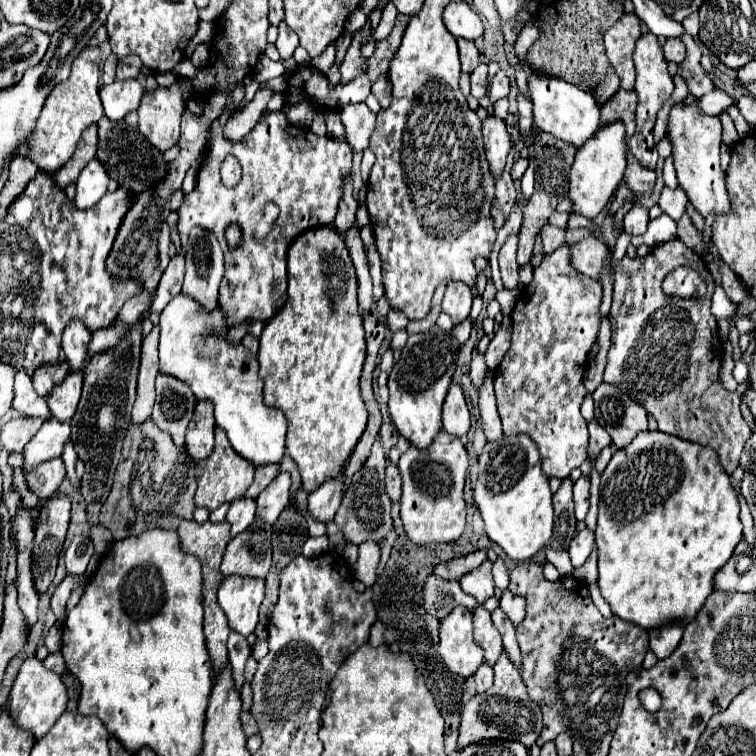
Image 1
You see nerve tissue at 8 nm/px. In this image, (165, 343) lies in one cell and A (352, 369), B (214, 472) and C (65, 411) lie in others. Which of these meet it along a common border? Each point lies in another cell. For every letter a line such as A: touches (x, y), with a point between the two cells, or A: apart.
A: touches (272, 406)
B: touches (234, 448)
C: apart

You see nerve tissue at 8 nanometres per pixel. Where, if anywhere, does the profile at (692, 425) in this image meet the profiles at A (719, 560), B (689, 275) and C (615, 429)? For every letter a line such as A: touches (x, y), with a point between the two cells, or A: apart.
A: touches (702, 446)
B: touches (681, 296)
C: touches (620, 389)

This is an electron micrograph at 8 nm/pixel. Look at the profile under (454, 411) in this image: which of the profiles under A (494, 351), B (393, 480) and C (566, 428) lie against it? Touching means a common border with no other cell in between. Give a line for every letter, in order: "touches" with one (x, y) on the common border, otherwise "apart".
A: apart
B: apart
C: apart

